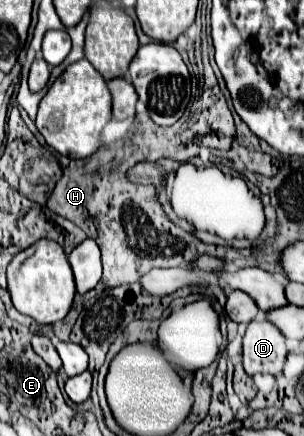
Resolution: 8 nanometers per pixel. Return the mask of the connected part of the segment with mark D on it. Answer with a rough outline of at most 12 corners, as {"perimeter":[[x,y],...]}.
{"perimeter":[[269,321],[243,335],[247,375],[283,371],[285,337]]}

